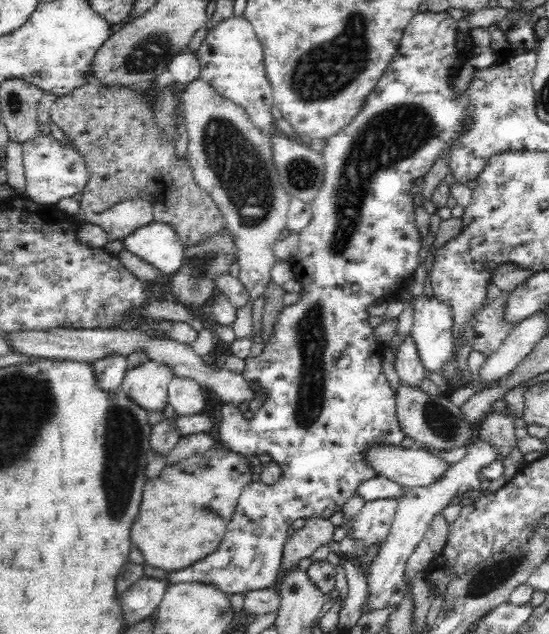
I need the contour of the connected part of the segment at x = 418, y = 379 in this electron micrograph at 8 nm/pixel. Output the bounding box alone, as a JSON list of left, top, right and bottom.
[394,337,426,388]

